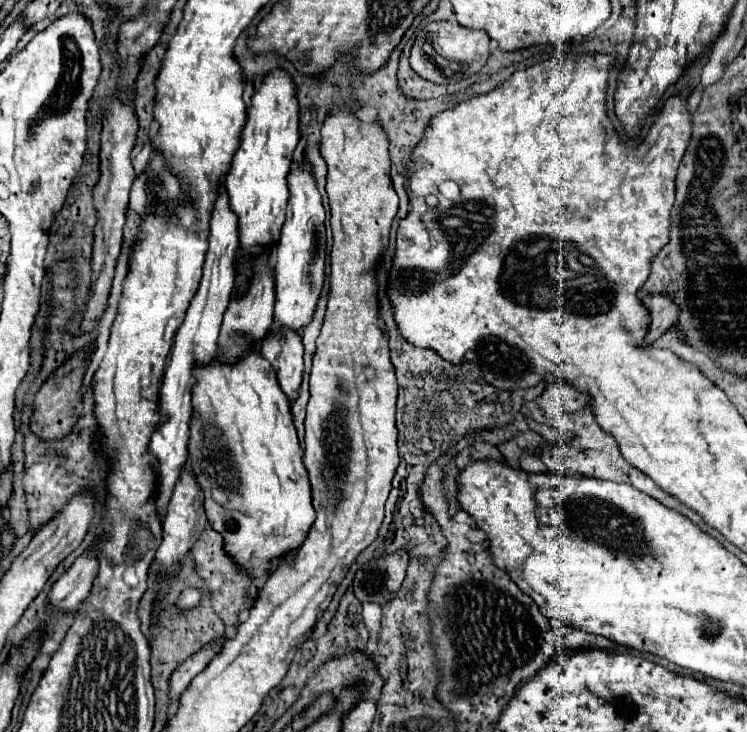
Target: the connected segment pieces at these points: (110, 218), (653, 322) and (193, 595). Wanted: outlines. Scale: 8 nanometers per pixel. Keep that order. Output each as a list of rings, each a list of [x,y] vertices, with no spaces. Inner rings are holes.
[[[112,104],[104,112],[104,130],[102,130],[102,150],[100,150],[100,168],[102,176],[94,188],[94,204],[98,210],[98,224],[94,230],[94,256],[92,256],[92,298],[88,300],[84,320],[82,320],[82,332],[92,334],[98,320],[102,318],[106,310],[106,300],[112,286],[114,266],[120,256],[120,244],[122,244],[122,226],[124,226],[124,210],[128,206],[128,192],[132,188],[132,182],[136,178],[132,162],[130,162],[130,150],[136,140],[136,120],[134,112],[130,108],[122,108],[120,104]]]
[[[660,294],[642,296],[642,304],[646,306],[646,310],[650,314],[650,326],[648,326],[648,334],[646,334],[644,344],[652,344],[676,322],[678,308],[674,308],[674,304]]]
[[[184,588],[184,590],[180,592],[180,596],[178,596],[176,606],[178,606],[180,610],[190,610],[190,608],[198,606],[204,596],[206,596],[206,594],[204,594],[202,590],[198,590],[198,588]]]

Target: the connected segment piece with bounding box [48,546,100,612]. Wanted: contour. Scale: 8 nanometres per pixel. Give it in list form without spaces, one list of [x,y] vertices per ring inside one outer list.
[[[94,546],[88,548],[84,554],[80,554],[74,560],[74,564],[54,582],[50,590],[48,600],[54,604],[54,608],[74,612],[92,590],[98,566],[100,566],[98,550],[94,550]]]

